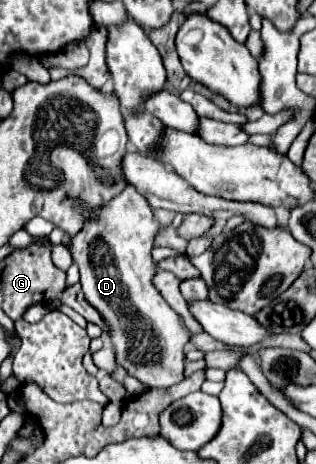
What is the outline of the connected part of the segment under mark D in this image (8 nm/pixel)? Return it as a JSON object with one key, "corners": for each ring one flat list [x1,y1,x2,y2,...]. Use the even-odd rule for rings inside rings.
{"corners":[[128,186,120,196,116,196,116,200,112,200,112,204,104,204,100,212,88,212,88,218,94,220,88,220,80,234,72,238,70,254,80,268,80,284,86,300,100,312,108,326,108,336,116,350,116,362,148,388,168,388,182,382,186,360,184,346,190,342,190,330,152,284,156,264,150,256,150,250,160,224,154,220,148,200,136,188]]}

